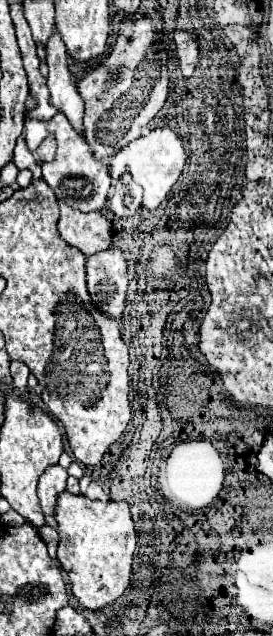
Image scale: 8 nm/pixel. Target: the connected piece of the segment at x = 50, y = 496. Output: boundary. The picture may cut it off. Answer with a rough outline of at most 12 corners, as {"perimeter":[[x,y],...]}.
{"perimeter":[[50,466],[38,482],[46,516],[54,516],[56,498],[66,490],[68,472]]}

